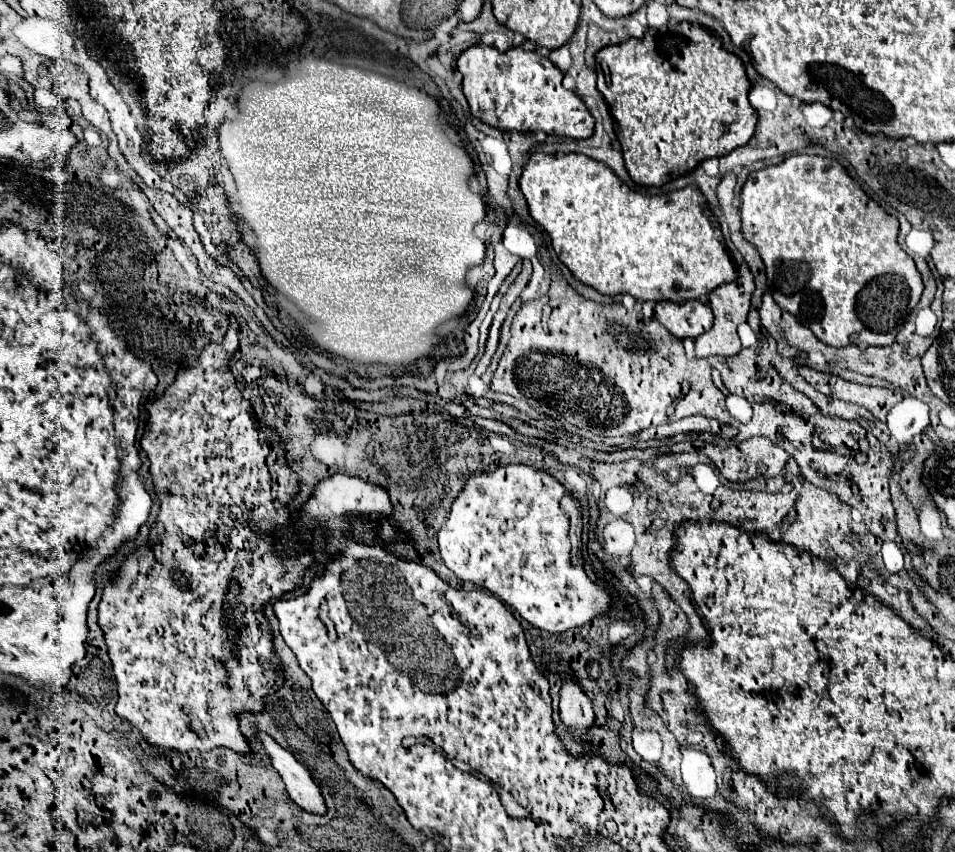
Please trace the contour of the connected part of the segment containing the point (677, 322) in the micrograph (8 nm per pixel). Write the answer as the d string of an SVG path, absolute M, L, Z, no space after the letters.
M698 300L672 304L672 302L658 302L654 308L656 320L666 326L666 330L680 338L680 340L696 340L700 334L710 330L712 326L712 310L708 304Z

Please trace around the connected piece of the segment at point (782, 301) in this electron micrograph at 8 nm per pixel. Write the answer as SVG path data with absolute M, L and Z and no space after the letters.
M798 154L798 156L788 156L782 164L762 168L758 172L750 172L742 194L740 194L742 206L740 206L740 218L742 218L742 234L744 238L754 244L764 260L766 266L766 278L768 278L768 292L772 294L774 302L782 306L782 310L794 314L802 326L810 328L824 344L842 348L850 344L858 346L890 346L896 338L896 334L902 330L906 318L912 314L914 306L920 300L920 294L924 290L920 272L914 266L914 260L898 246L898 220L890 214L886 214L880 204L870 200L866 192L848 176L848 172L834 160L834 158L822 158L822 156L810 156L810 154Z

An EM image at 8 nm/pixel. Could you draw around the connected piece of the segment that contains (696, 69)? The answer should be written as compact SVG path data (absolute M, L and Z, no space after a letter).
M682 22L668 26L666 34L656 36L658 50L654 52L654 30L648 28L642 40L626 40L616 46L606 46L596 54L600 66L598 90L604 96L612 118L618 126L618 142L630 178L638 186L662 186L682 174L692 172L708 158L720 158L748 144L756 126L756 112L748 102L750 82L742 60L722 48L722 40L700 24Z

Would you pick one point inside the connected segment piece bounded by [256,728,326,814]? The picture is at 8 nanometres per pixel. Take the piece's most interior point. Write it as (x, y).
(299, 783)

